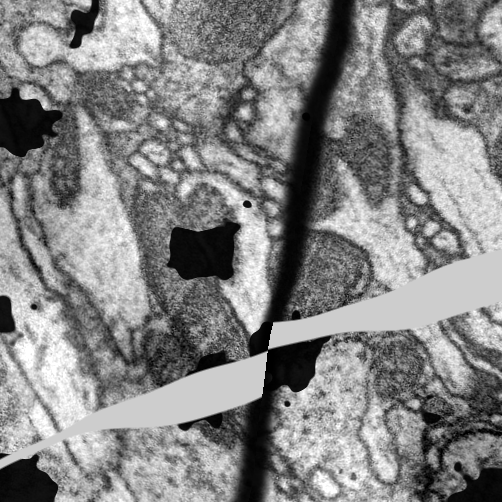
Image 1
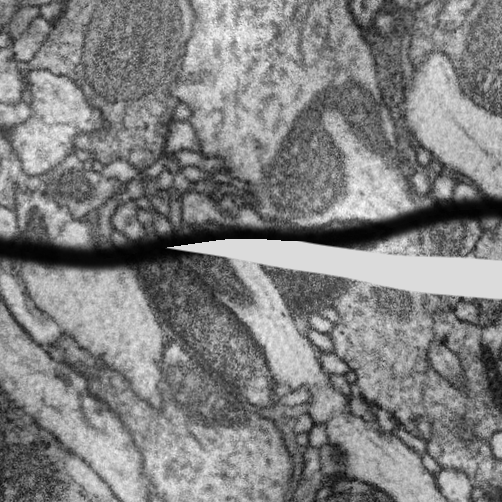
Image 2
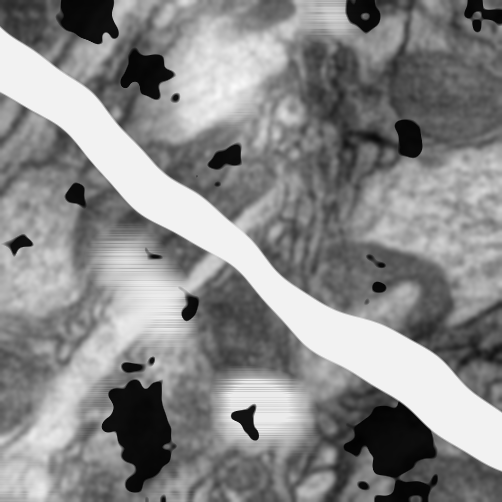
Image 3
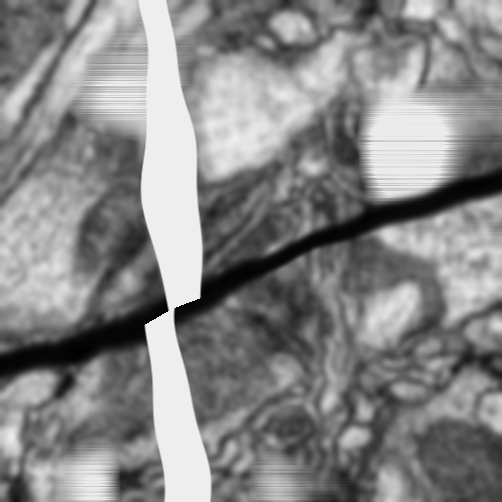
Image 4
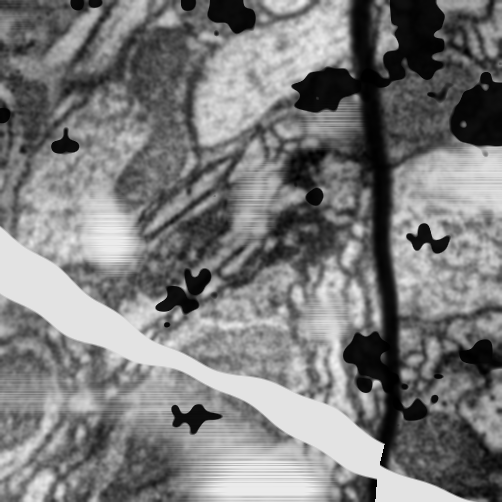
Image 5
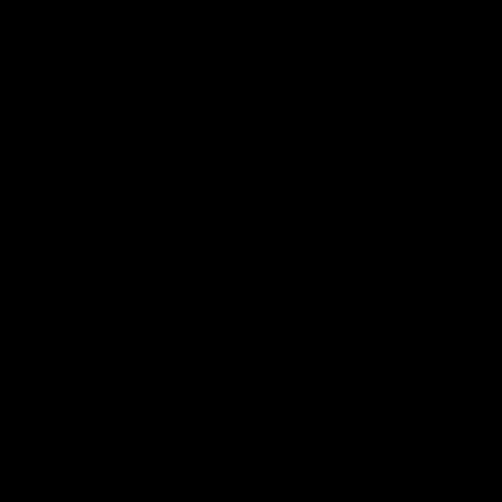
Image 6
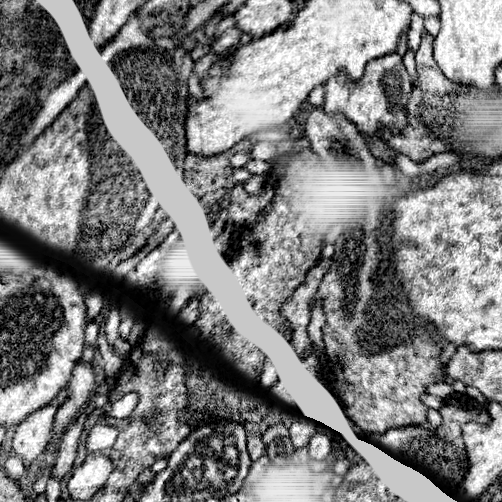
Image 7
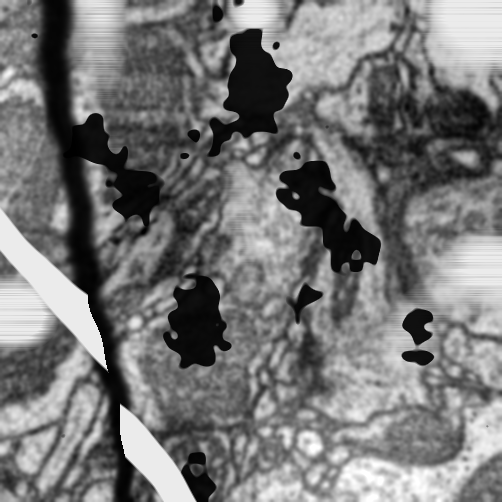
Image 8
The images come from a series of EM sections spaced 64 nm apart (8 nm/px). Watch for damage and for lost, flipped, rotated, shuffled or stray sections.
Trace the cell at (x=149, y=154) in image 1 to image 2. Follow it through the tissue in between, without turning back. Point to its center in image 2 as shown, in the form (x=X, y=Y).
(x=127, y=219)

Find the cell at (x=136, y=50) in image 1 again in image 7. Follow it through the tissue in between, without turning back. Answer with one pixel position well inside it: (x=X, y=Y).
(x=379, y=103)

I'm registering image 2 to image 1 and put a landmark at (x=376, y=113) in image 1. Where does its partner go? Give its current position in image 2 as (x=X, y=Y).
(x=358, y=81)

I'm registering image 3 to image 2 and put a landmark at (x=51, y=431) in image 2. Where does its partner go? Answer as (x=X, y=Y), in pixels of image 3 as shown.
(x=62, y=54)

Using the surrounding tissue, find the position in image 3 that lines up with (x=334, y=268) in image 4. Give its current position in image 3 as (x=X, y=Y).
(x=317, y=269)

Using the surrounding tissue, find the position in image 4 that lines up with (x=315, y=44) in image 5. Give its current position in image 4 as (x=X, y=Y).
(x=324, y=86)

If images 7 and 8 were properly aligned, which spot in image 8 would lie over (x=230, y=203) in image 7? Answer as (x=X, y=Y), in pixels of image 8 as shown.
(x=232, y=179)

